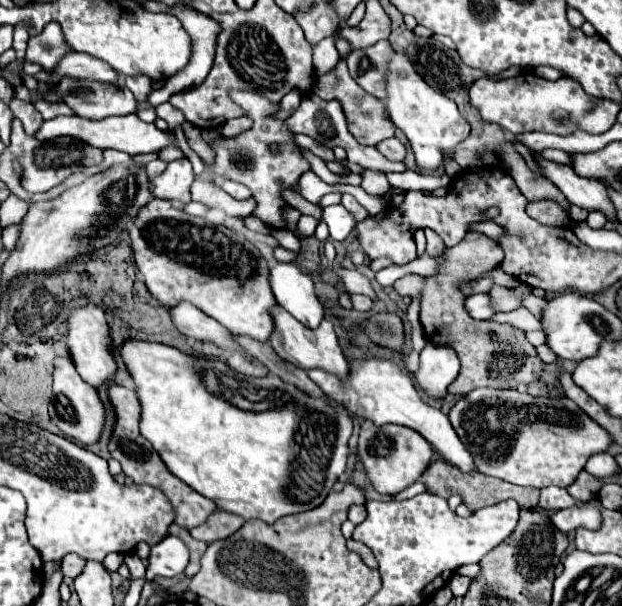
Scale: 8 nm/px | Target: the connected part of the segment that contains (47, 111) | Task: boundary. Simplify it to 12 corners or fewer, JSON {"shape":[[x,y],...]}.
{"shape":[[38,99],[38,113],[42,119],[56,115],[74,115],[66,103],[50,105]]}

